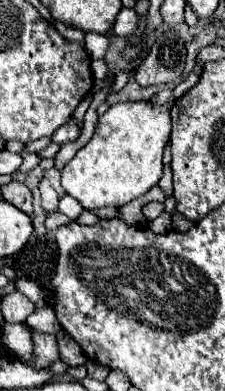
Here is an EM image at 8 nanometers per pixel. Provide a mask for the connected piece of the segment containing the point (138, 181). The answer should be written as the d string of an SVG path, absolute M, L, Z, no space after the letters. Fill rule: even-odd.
M148 101L138 103L116 103L108 107L104 115L98 117L92 139L74 155L74 159L62 169L62 187L74 197L86 211L96 211L100 207L122 207L136 197L150 191L162 177L162 149L170 137L170 109L172 103L152 107Z

